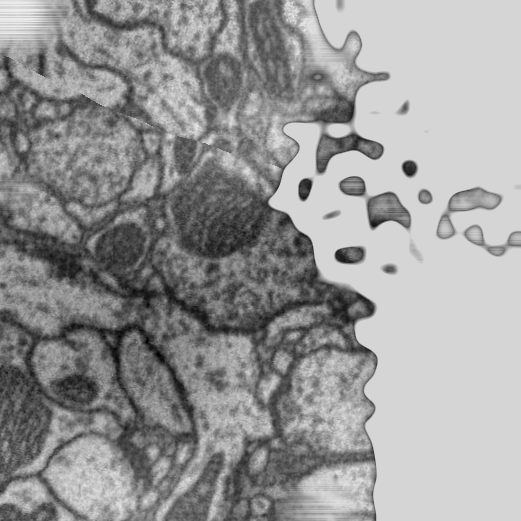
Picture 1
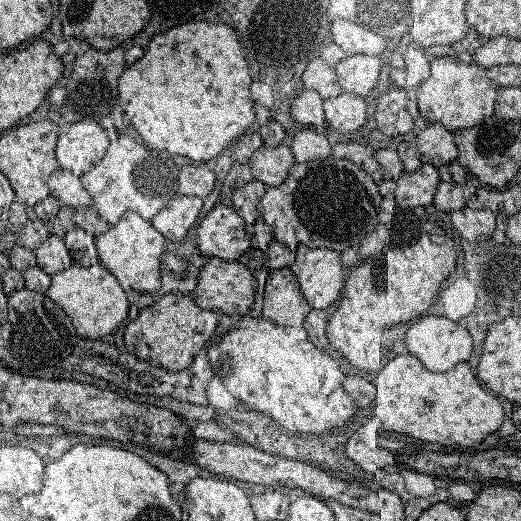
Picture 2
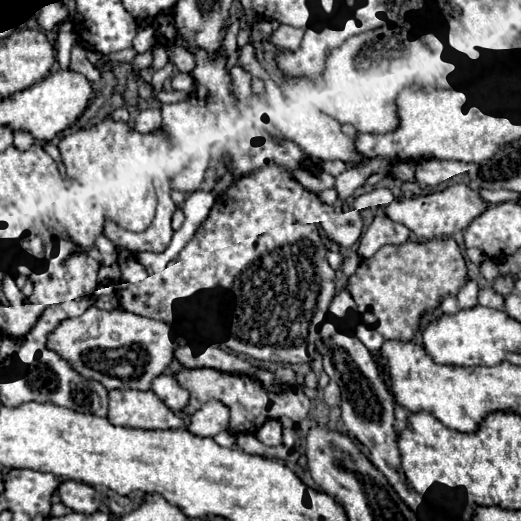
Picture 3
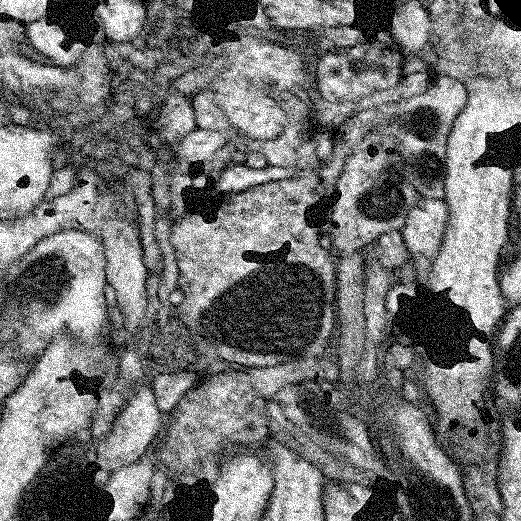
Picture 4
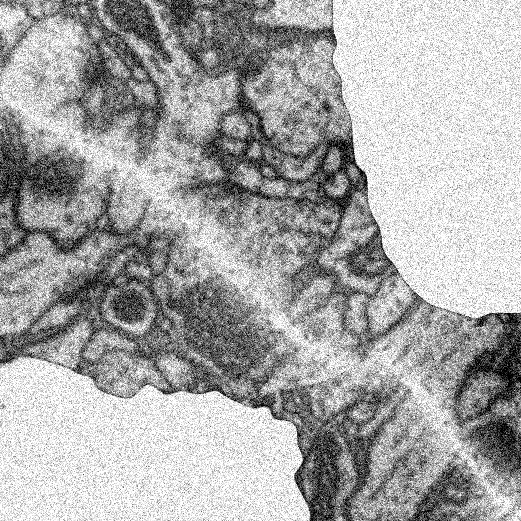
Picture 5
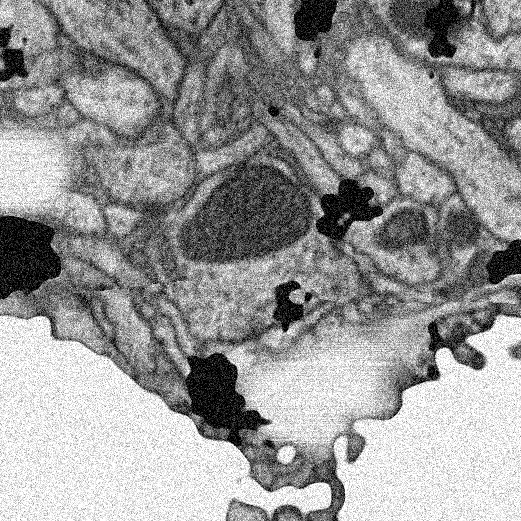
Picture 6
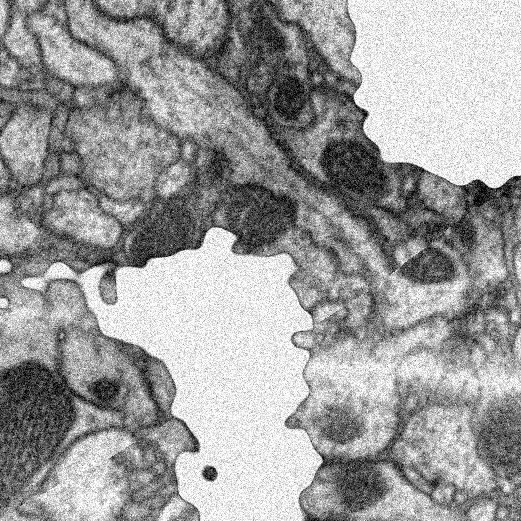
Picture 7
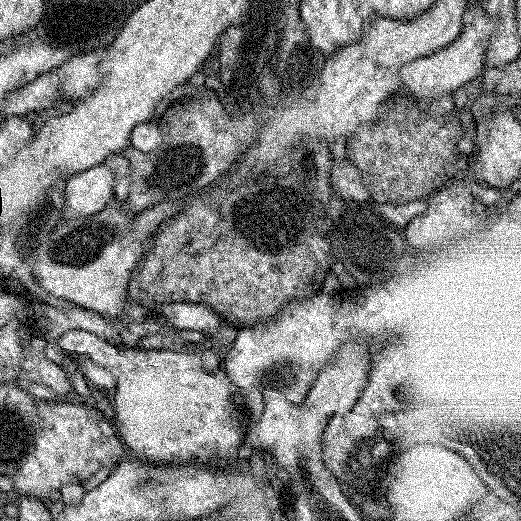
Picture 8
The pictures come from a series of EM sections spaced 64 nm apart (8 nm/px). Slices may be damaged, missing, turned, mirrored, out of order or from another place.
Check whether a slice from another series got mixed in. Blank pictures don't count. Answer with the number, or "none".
2

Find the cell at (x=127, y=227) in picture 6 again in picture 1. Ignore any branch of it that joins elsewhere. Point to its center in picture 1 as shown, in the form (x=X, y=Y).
(x=88, y=218)

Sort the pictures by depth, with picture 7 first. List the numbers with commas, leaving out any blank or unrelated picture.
7, 8, 1, 5, 3, 4, 6

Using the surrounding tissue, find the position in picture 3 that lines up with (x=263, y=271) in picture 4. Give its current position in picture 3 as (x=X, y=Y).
(x=239, y=278)

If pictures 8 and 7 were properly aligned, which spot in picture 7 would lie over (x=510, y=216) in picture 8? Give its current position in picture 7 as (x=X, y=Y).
(x=17, y=213)

